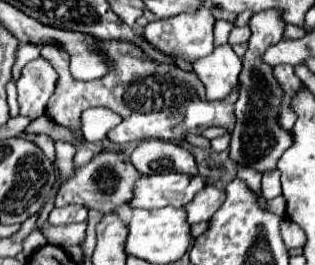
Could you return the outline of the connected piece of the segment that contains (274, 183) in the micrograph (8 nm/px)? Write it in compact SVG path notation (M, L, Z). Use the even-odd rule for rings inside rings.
M278 171L262 175L262 195L266 200L282 195L280 173Z

